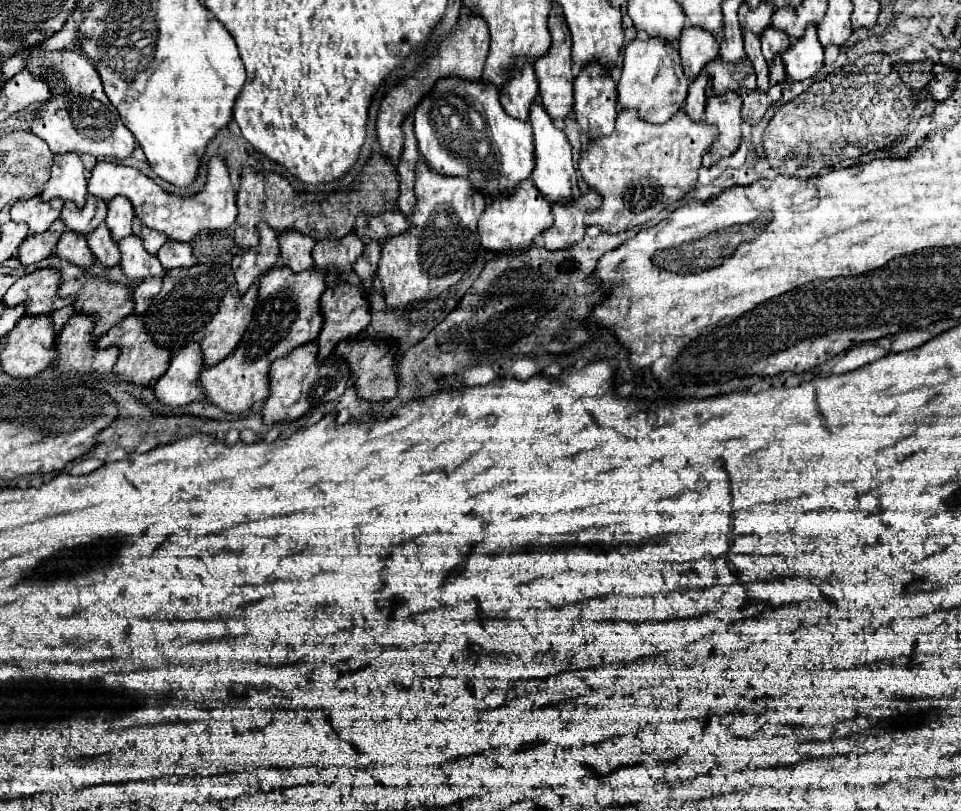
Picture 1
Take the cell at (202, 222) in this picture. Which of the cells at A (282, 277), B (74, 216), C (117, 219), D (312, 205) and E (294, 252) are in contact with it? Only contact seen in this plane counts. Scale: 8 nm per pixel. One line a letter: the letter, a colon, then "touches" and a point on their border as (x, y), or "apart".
A: apart
B: touches (97, 198)
C: touches (126, 199)
D: touches (236, 209)
E: apart

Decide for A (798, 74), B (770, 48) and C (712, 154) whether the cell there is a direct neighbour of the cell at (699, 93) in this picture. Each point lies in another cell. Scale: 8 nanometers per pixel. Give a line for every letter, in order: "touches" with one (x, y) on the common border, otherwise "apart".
A: apart
B: apart
C: touches (704, 110)

